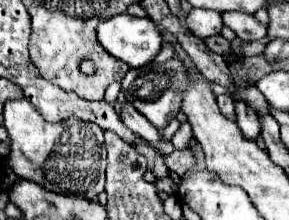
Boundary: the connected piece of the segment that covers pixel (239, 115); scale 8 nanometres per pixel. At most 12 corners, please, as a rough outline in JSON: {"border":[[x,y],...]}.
{"border":[[236,102],[236,124],[244,138],[260,136],[252,108]]}

